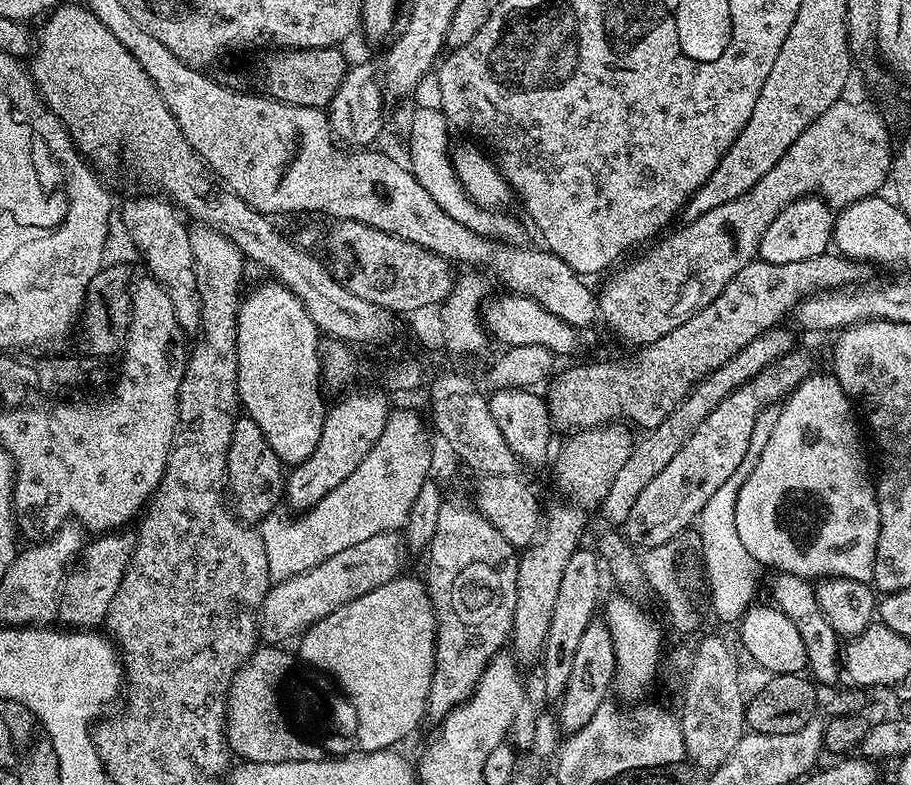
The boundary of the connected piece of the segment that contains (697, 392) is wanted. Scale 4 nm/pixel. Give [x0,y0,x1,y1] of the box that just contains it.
[598,327,797,526]

